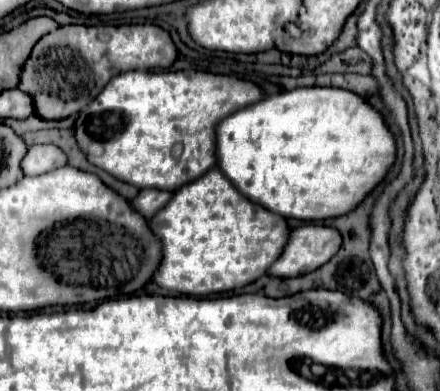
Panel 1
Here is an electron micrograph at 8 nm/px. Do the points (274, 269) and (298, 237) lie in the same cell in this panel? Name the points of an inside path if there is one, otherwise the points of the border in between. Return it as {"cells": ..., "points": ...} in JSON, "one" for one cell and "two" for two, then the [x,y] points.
{"cells":"one","points":[[275,269]]}

